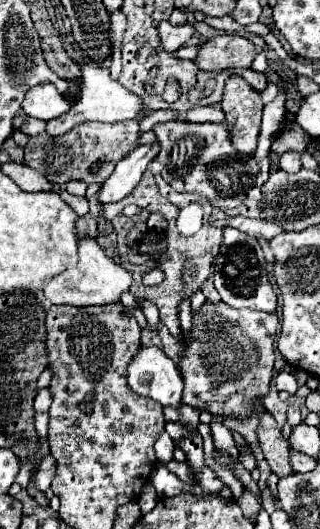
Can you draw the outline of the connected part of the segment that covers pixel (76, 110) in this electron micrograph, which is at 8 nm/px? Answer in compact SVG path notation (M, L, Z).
M89 63L83 67L83 91L79 101L71 107L69 113L59 115L51 121L47 121L47 133L49 135L63 135L65 131L69 131L71 127L83 123L83 121L127 121L127 119L135 119L141 113L141 99L137 95L133 95L131 91L127 91L125 87L121 87L119 81L113 81L109 77L109 71L105 67L99 67L97 63Z

